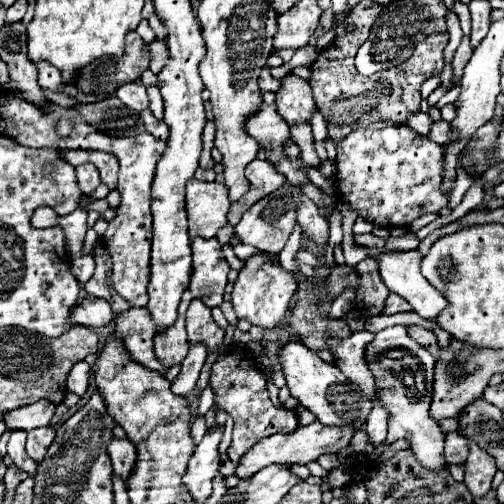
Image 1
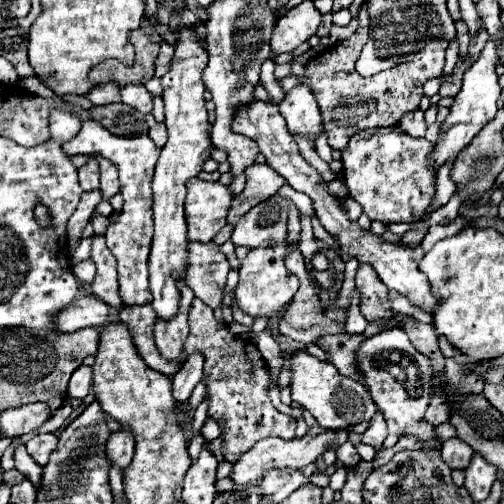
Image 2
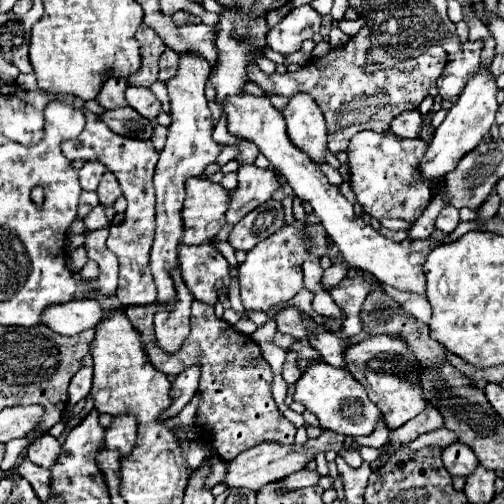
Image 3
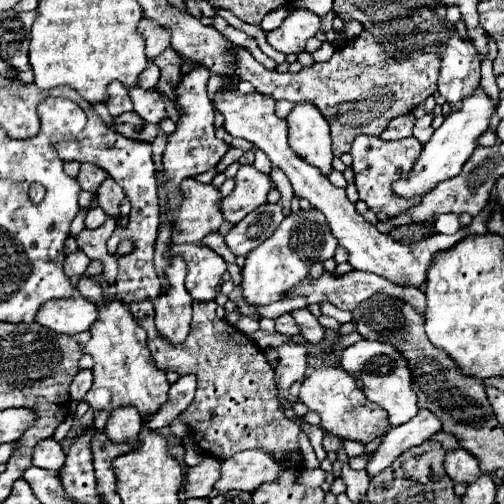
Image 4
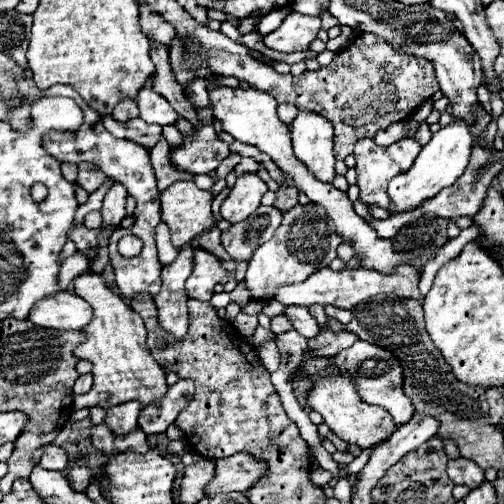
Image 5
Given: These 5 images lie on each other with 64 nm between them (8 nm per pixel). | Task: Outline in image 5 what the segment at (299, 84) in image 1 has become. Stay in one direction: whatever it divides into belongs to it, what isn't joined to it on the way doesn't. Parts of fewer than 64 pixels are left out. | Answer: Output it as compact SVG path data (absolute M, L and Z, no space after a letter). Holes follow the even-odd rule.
M298 112L290 124L292 148L298 160L306 164L310 172L322 182L332 182L334 172L334 152L332 152L332 124L316 112Z

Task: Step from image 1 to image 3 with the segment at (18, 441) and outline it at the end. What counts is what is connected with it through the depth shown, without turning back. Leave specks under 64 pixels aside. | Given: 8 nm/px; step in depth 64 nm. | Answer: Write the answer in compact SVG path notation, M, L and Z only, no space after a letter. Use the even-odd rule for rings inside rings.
M22 456L22 462L18 464L16 470L20 472L22 478L26 478L32 484L32 488L40 500L50 498L50 494L52 494L50 492L50 472L46 468L40 468L40 466L32 464L26 456Z

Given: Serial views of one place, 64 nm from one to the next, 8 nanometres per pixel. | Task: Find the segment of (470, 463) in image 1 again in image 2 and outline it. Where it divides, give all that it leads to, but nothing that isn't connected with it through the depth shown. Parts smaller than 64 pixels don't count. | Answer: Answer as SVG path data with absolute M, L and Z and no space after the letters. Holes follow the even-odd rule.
M474 452L468 468L466 468L466 482L464 486L468 488L470 496L474 502L480 502L488 498L492 482L496 480L496 468L484 460L478 452Z

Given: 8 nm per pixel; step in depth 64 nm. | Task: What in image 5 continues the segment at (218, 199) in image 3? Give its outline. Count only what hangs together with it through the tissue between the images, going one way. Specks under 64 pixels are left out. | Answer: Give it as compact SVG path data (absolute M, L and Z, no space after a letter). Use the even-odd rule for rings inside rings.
M180 180L174 182L170 188L166 188L160 194L162 202L162 220L168 224L172 232L172 244L174 246L184 246L188 242L194 242L202 232L208 232L216 226L216 218L210 210L214 200L214 194L210 190L200 190L192 180Z

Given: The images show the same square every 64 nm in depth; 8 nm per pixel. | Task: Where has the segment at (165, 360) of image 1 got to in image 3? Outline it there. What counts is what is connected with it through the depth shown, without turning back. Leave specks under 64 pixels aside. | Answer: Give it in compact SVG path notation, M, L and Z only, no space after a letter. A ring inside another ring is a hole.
M172 270L172 278L174 278L176 292L178 292L178 300L172 310L158 308L158 312L154 316L156 342L168 354L178 352L190 332L188 320L190 320L190 304L194 300L192 292L188 290L188 286L184 284L184 280L180 276L180 270Z

